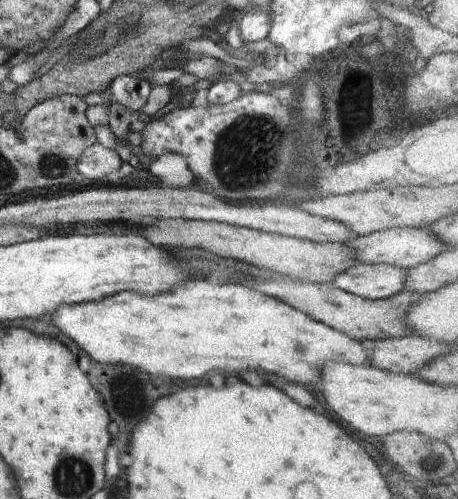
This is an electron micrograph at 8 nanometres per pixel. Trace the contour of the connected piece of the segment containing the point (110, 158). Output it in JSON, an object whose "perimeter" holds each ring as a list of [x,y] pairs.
{"perimeter":[[[98,142],[84,150],[84,154],[76,162],[77,170],[85,176],[86,183],[89,181],[103,181],[103,178],[116,172],[122,166],[120,156],[115,150],[104,148],[103,144]]]}

